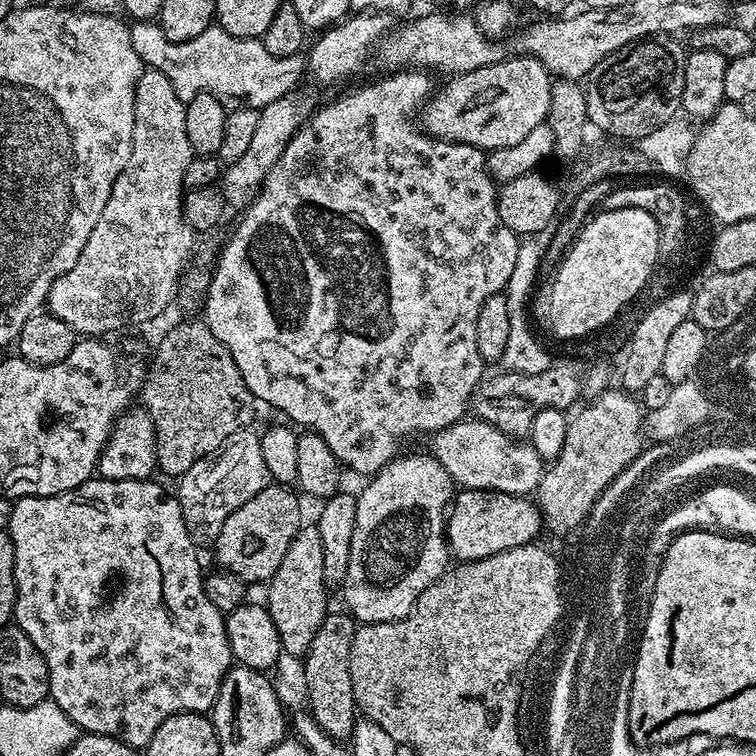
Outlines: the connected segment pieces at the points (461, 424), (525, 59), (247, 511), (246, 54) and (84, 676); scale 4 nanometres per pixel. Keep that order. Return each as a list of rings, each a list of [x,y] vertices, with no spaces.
[[[465,418],[435,433],[431,440],[430,455],[450,474],[453,485],[461,489],[481,488],[484,492],[528,496],[541,487],[542,461],[532,445],[517,442],[485,420]]]
[[[514,56],[504,61],[498,62],[496,65],[490,65],[488,68],[480,68],[474,70],[472,73],[462,73],[460,75],[453,75],[452,80],[444,89],[433,91],[430,99],[419,109],[418,124],[427,135],[438,140],[451,140],[454,144],[469,144],[481,150],[491,150],[494,148],[501,148],[502,146],[514,146],[514,142],[522,142],[522,138],[526,138],[526,134],[530,134],[530,130],[534,130],[534,126],[545,123],[547,118],[547,111],[550,107],[550,92],[553,77],[550,73],[537,61],[530,56]]]
[[[269,483],[268,487],[254,494],[250,502],[242,502],[242,506],[238,506],[238,510],[234,510],[234,514],[222,522],[214,551],[220,563],[217,565],[223,571],[245,582],[271,580],[302,525],[300,500],[292,491],[291,487]]]
[[[137,20],[131,25],[132,45],[138,58],[148,68],[158,70],[170,78],[174,94],[185,102],[198,94],[209,92],[222,102],[225,108],[259,108],[277,102],[297,87],[300,75],[306,72],[303,55],[290,58],[274,58],[266,51],[263,39],[238,38],[226,34],[219,26],[207,28],[198,38],[186,42],[170,42],[159,23]]]
[[[93,478],[87,480],[82,486],[78,486],[69,492],[62,494],[54,494],[53,496],[22,496],[19,497],[12,505],[12,513],[10,514],[10,522],[7,526],[7,533],[12,538],[14,546],[14,578],[16,579],[16,610],[14,613],[15,627],[28,635],[30,642],[34,642],[34,646],[38,646],[38,650],[42,654],[42,658],[46,658],[46,666],[48,667],[48,677],[50,678],[50,686],[48,687],[48,695],[60,709],[75,722],[77,729],[83,730],[85,733],[97,732],[103,736],[113,736],[122,742],[126,742],[130,747],[137,750],[147,749],[149,742],[154,738],[154,734],[158,730],[158,726],[162,726],[162,722],[166,722],[166,718],[176,716],[180,712],[199,712],[201,714],[211,713],[212,707],[216,704],[218,698],[218,690],[224,681],[224,675],[227,674],[229,668],[233,667],[232,651],[230,650],[230,642],[226,634],[226,626],[224,625],[225,613],[219,612],[214,606],[214,602],[210,602],[210,598],[206,598],[206,590],[204,589],[204,576],[200,572],[200,560],[196,557],[198,545],[190,538],[190,534],[186,530],[186,522],[182,518],[182,506],[180,501],[176,499],[171,491],[167,492],[160,484],[155,484],[155,479],[146,480],[105,480],[103,478]]]

